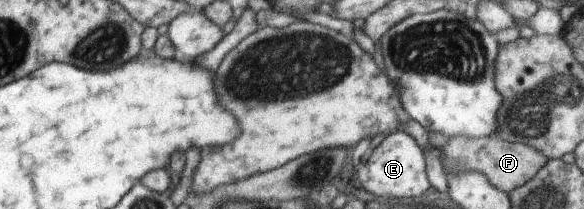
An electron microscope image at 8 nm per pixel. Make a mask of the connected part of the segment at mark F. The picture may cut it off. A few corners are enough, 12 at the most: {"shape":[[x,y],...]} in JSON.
{"shape":[[450,136],[435,152],[447,175],[480,172],[506,193],[548,162],[497,137]]}

